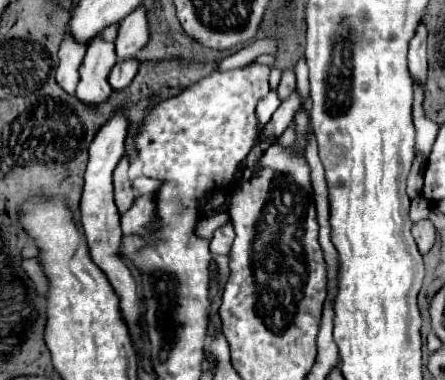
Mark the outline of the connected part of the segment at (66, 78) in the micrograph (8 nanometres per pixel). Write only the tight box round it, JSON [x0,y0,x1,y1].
[54,36,86,94]

